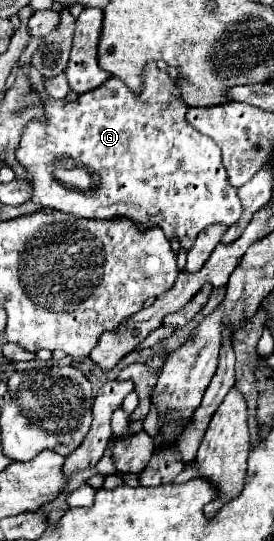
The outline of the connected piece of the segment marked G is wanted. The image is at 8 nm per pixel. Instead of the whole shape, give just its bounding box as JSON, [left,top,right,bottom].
[16,63,242,249]

